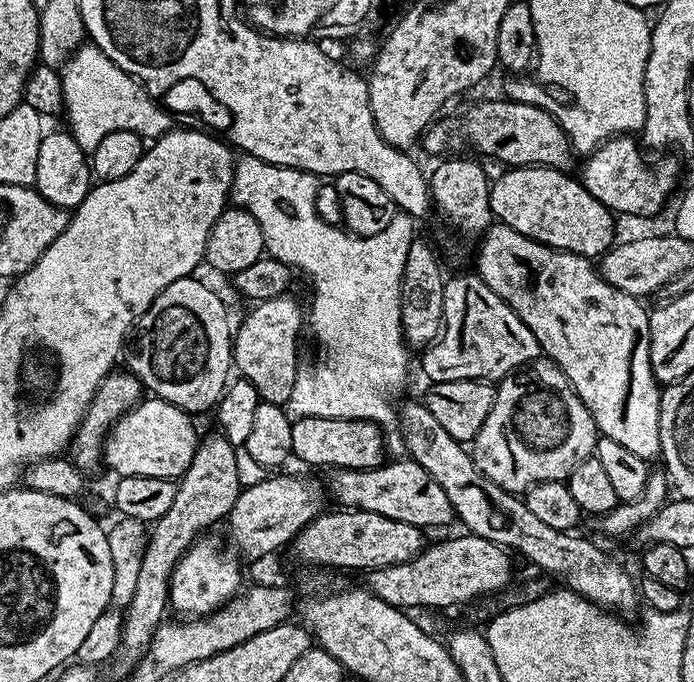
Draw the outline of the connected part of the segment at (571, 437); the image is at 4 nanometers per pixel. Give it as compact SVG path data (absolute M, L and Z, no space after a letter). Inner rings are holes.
M537 358L527 366L504 377L495 385L496 397L490 406L490 414L486 414L486 422L482 422L482 430L478 430L476 439L471 441L472 461L478 470L490 482L502 486L502 490L523 494L538 482L547 480L567 481L568 475L583 460L589 459L596 451L598 429L590 410L578 398L572 384L562 374L562 370L553 360Z

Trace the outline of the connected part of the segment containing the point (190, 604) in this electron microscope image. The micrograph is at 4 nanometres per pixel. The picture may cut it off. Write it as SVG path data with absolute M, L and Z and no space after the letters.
M205 534L199 540L195 540L172 571L172 584L168 589L168 599L171 611L180 612L176 614L181 617L208 616L212 612L217 612L227 600L231 600L241 591L241 561L235 556L236 561L230 553L224 552L223 542L212 535Z

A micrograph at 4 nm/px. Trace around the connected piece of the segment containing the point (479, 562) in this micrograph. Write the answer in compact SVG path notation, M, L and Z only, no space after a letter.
M463 535L452 536L441 544L429 543L414 560L369 571L367 587L378 598L401 610L452 608L455 604L468 604L479 596L488 596L491 592L503 593L511 585L508 583L512 580L513 557L486 538Z

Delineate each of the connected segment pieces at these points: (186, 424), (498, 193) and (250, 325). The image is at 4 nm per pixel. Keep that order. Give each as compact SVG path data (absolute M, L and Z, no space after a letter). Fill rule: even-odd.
M141 399L136 407L124 413L104 439L105 465L116 471L117 477L145 476L176 480L183 476L196 453L198 435L192 425L193 417L165 400Z
M513 168L504 170L490 184L490 206L497 221L559 252L599 258L612 247L616 236L613 213L594 194L585 190L575 175L558 168Z
M285 294L278 298L259 301L256 308L234 332L232 363L235 371L258 390L261 401L266 404L287 405L298 371L296 342L300 338L300 323L306 316L300 313L300 304Z

